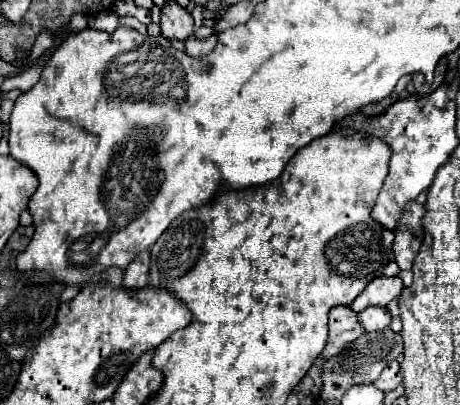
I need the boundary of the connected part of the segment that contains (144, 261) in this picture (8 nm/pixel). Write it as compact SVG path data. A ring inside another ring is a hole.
M150 251L138 253L136 261L132 261L132 265L128 265L128 269L124 271L122 285L128 289L140 289L148 285L148 271L150 271Z

